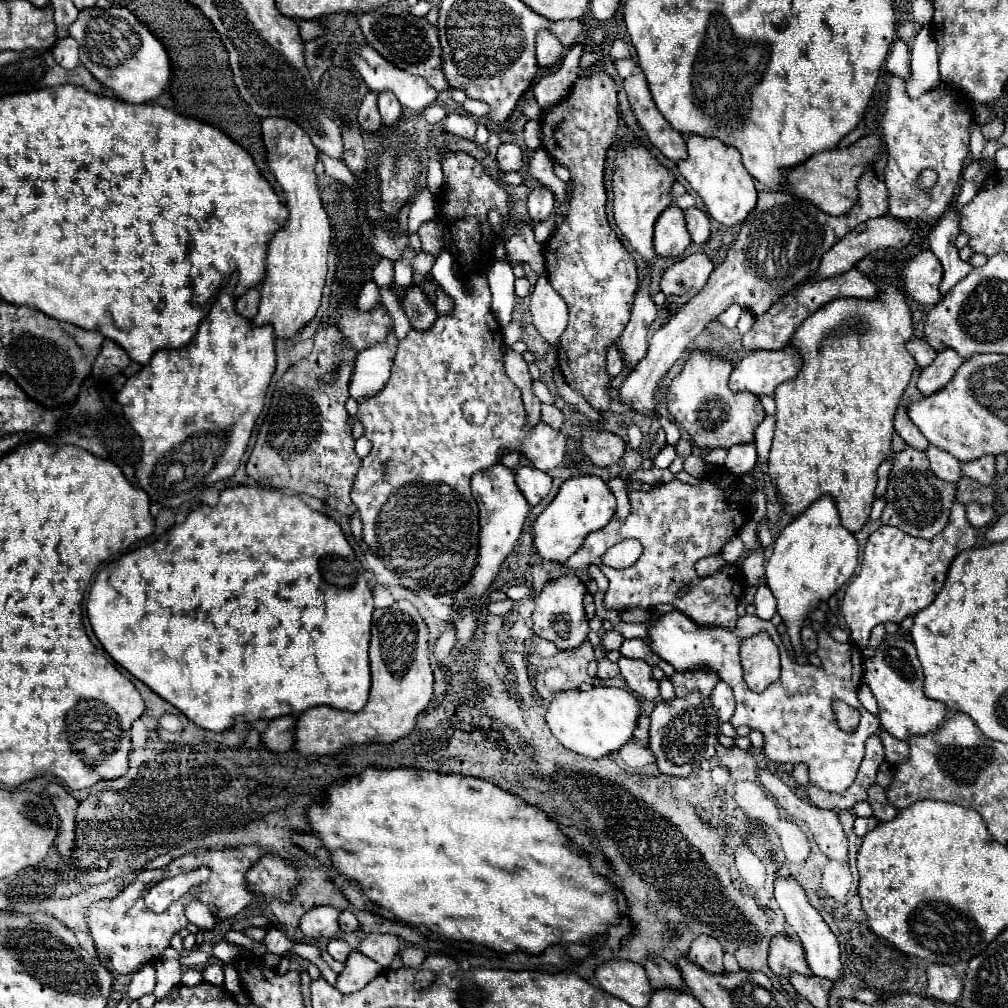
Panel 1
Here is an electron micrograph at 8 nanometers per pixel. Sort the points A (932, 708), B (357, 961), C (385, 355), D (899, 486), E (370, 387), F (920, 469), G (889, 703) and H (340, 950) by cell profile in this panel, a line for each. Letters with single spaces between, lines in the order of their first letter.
A G
B
C E
D F
H

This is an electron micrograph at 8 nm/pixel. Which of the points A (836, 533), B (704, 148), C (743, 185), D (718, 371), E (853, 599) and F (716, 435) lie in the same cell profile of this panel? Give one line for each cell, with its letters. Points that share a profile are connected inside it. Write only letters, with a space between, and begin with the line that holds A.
A
B C
D F
E

